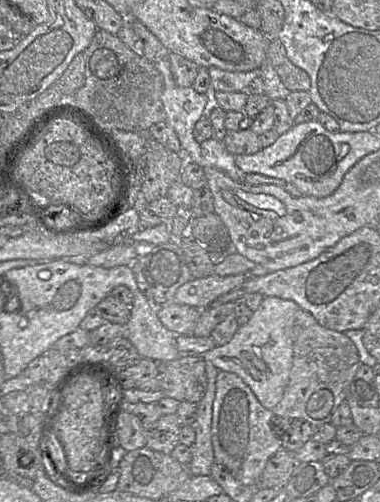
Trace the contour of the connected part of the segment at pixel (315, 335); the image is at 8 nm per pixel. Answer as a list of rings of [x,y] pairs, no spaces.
[[[300,308],[292,327],[293,363],[288,385],[280,402],[272,408],[276,416],[304,419],[313,426],[331,423],[333,415],[350,395],[350,385],[362,364],[359,352],[344,332],[321,326],[308,311]]]

